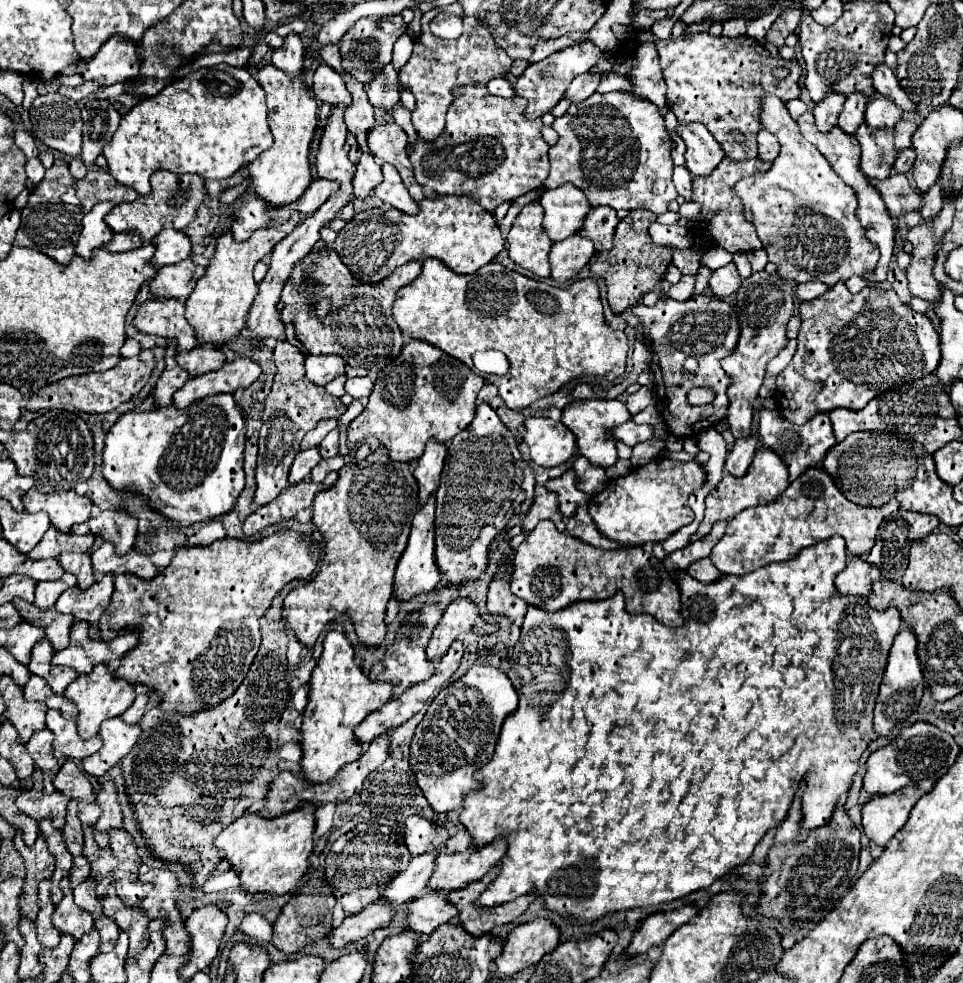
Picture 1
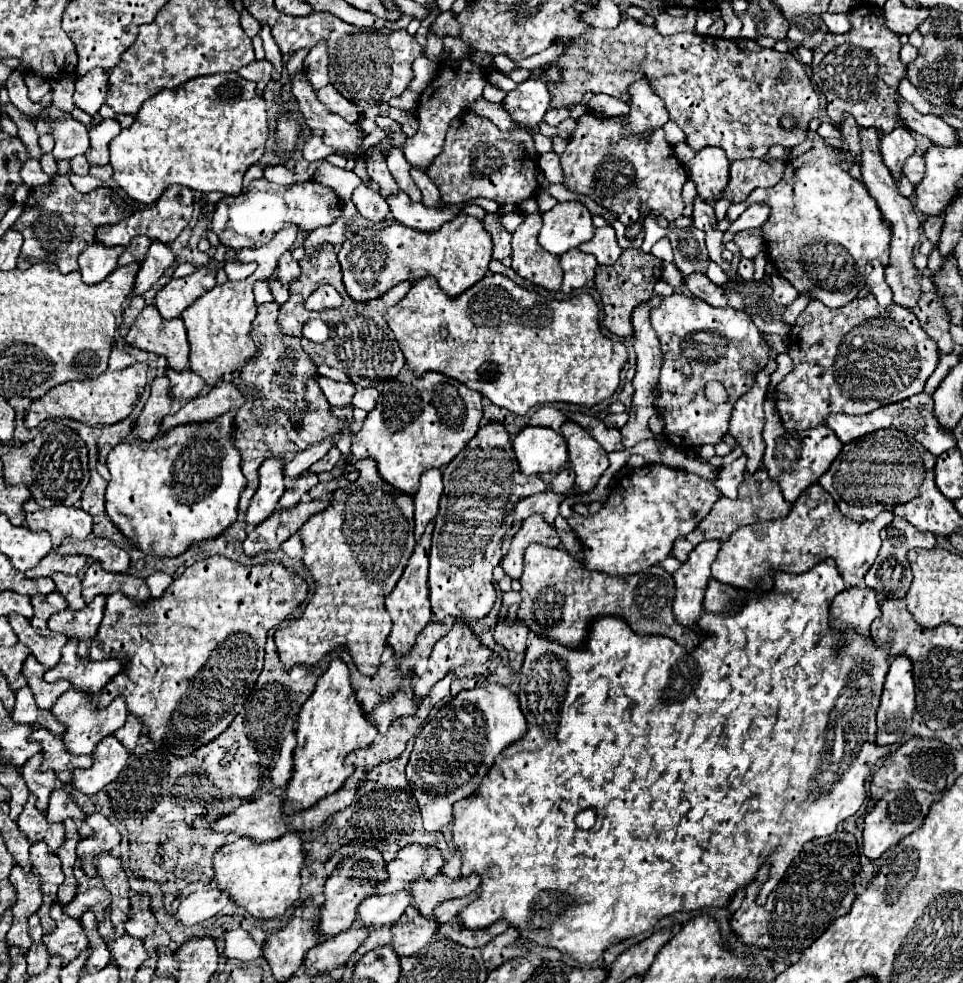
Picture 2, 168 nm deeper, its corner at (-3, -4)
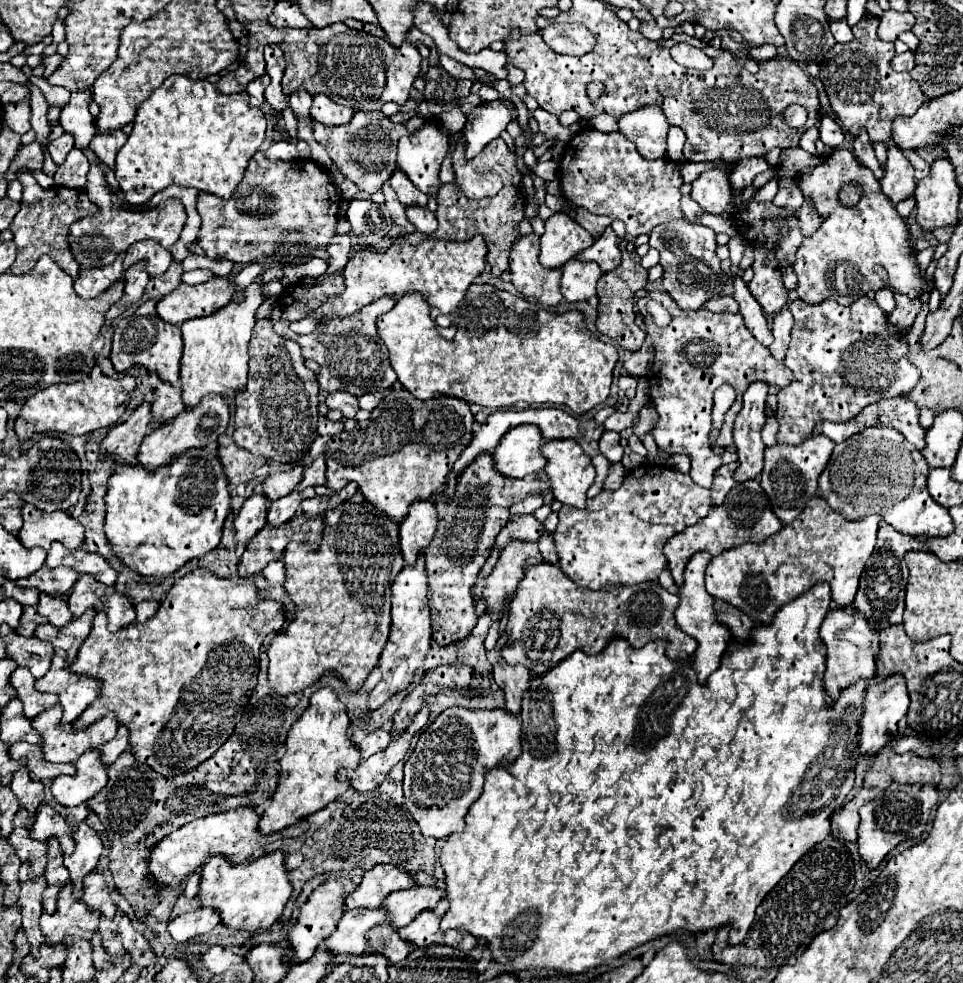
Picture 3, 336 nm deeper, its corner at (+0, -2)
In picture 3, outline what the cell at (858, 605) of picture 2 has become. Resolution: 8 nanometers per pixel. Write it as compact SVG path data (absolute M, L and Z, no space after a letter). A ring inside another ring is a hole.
M846 607L844 611L832 609L822 627L820 627L820 637L828 649L826 653L826 673L824 673L824 689L830 695L830 699L836 703L840 697L840 691L844 687L854 685L856 681L872 681L876 677L876 653L878 653L878 633L868 627L866 619L860 619L852 611L852 607Z

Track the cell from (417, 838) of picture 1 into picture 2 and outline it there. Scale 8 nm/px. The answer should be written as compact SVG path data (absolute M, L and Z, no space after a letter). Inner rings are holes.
M411 843L397 851L397 857L387 863L387 881L377 885L377 893L393 893L403 889L417 877L435 877L445 865L443 855L437 847Z

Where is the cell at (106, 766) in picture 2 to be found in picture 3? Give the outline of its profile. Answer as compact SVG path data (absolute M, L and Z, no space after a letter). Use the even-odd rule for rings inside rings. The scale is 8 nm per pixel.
M86 751L76 761L76 775L60 775L52 783L54 799L64 807L76 807L92 799L108 783L106 765L100 761L98 751Z

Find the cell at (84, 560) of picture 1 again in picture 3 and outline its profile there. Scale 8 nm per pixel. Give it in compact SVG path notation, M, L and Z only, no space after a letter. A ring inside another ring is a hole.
M40 593L40 603L38 603L36 611L38 611L38 615L46 617L48 623L54 627L64 627L72 619L72 615L68 613L66 601L62 597L50 597L46 593Z

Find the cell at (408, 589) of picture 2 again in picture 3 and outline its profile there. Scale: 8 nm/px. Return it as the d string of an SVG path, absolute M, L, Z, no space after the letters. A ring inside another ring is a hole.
M420 555L416 565L404 567L402 573L392 583L392 629L390 629L390 639L378 661L382 679L368 695L368 711L376 711L392 695L400 693L412 683L414 671L422 667L430 651L430 641L432 641L432 627L430 627L428 599L426 599L426 569L424 569L424 555Z

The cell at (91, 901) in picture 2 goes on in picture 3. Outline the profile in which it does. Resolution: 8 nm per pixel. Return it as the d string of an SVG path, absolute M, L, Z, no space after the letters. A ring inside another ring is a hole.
M68 883L58 897L56 913L40 917L40 929L46 943L92 939L98 929L98 917L100 915L96 915L96 911L88 911L84 903L72 901L72 883Z

